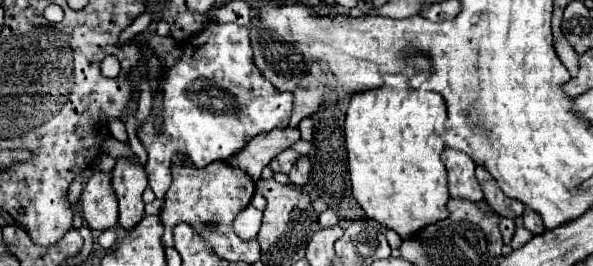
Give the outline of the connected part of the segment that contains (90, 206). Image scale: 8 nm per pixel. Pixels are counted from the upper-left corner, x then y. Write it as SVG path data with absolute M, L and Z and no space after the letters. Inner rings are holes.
M94 172L80 198L82 216L92 230L108 230L118 224L118 200L112 190L112 174Z

